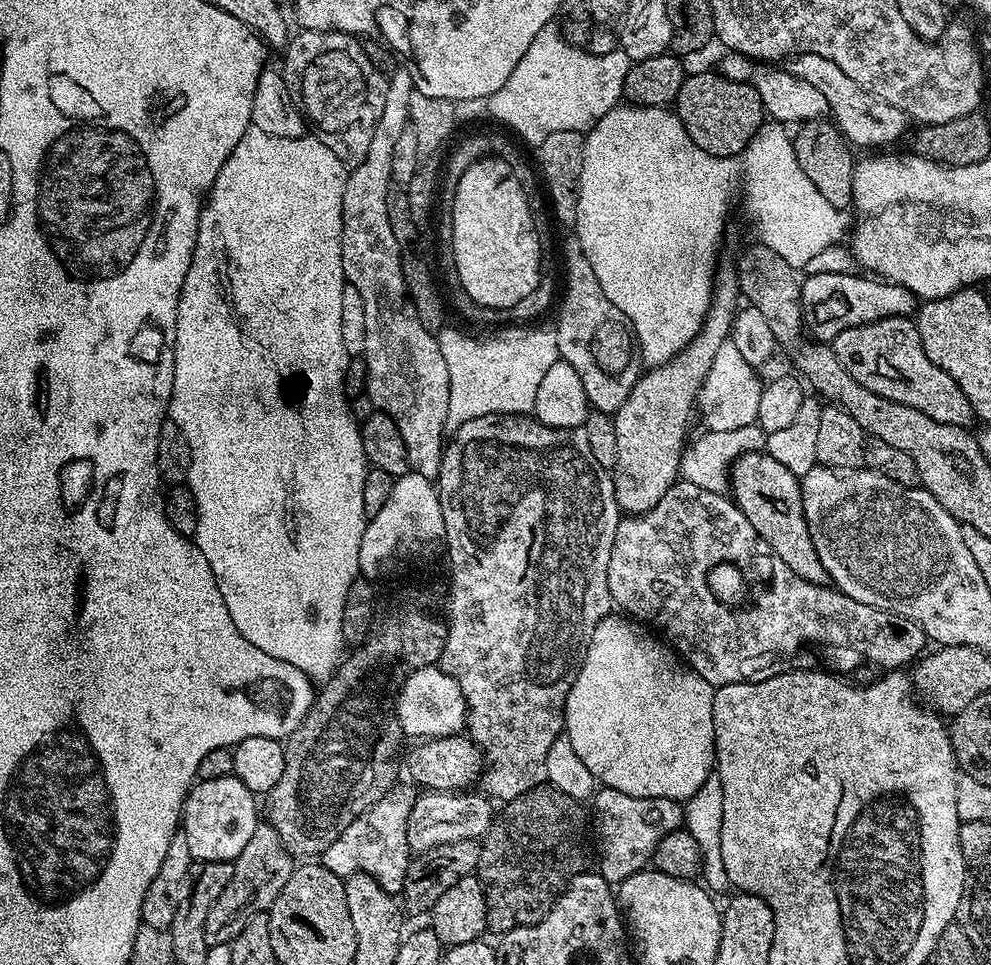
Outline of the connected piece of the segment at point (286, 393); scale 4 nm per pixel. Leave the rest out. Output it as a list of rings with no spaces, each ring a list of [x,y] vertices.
[[[248,127],[246,134],[234,146],[230,158],[218,170],[214,186],[206,193],[206,203],[200,210],[198,238],[194,254],[190,258],[190,270],[186,270],[186,282],[182,282],[178,314],[176,315],[176,341],[174,342],[174,386],[168,403],[168,416],[186,434],[190,442],[192,461],[186,481],[198,506],[198,526],[195,542],[198,550],[206,554],[210,570],[218,582],[222,602],[238,626],[238,634],[246,642],[258,646],[262,654],[288,662],[302,670],[313,682],[323,682],[340,667],[346,652],[342,634],[342,610],[346,606],[346,594],[360,576],[358,546],[362,546],[362,534],[366,517],[362,506],[362,482],[370,467],[362,450],[360,424],[349,408],[344,394],[343,376],[346,374],[349,354],[342,346],[342,290],[346,283],[342,270],[342,194],[348,172],[346,165],[315,135],[305,134],[299,140],[274,138],[274,134],[262,134],[262,130]]]

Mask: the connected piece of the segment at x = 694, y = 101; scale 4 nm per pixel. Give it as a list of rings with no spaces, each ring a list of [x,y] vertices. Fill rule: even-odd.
[[[716,70],[685,75],[674,111],[686,134],[690,134],[692,141],[711,156],[740,156],[766,122],[758,90],[749,84],[734,82]]]

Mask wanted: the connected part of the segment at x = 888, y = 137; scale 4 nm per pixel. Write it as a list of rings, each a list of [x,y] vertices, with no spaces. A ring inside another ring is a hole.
[[[802,52],[787,61],[786,70],[794,78],[810,82],[810,86],[821,92],[822,98],[826,98],[828,103],[831,119],[849,145],[857,149],[860,147],[868,148],[864,150],[880,150],[883,149],[880,148],[883,144],[892,144],[904,135],[909,135],[910,117],[905,112],[898,110],[898,106],[890,106],[890,102],[870,94],[870,90],[862,90],[862,86],[858,86],[854,78],[846,78],[846,74],[842,74],[842,70],[838,70],[838,66],[830,62],[830,58],[822,58],[822,54]]]

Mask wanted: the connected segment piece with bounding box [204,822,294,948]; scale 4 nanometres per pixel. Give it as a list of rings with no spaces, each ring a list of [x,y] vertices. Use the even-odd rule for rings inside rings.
[[[267,822],[257,823],[254,834],[250,834],[250,842],[242,849],[242,854],[231,861],[234,874],[230,874],[230,882],[226,882],[226,890],[218,894],[218,902],[210,906],[210,914],[206,914],[204,937],[209,948],[219,944],[231,945],[234,937],[242,934],[242,926],[250,922],[250,918],[267,913],[274,898],[282,894],[282,886],[290,882],[290,874],[294,867],[294,858],[282,846],[282,838],[278,838],[278,830]]]

